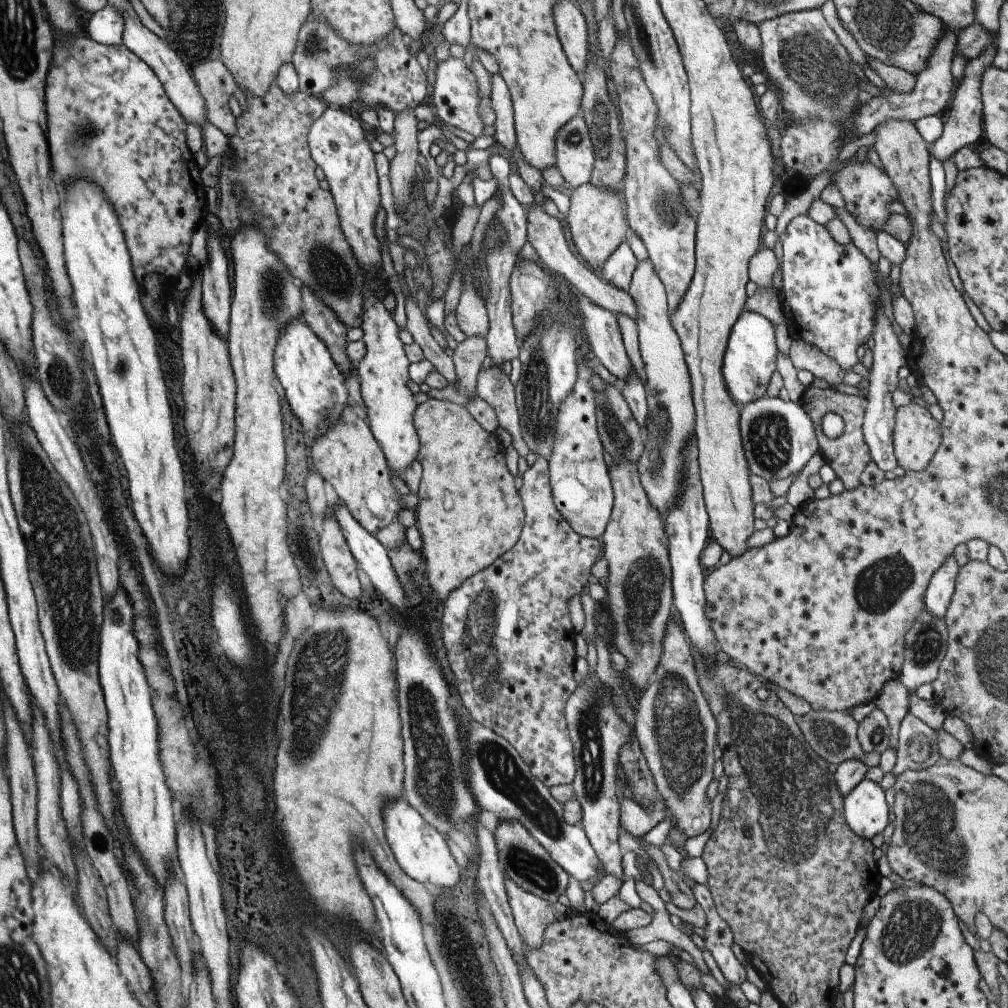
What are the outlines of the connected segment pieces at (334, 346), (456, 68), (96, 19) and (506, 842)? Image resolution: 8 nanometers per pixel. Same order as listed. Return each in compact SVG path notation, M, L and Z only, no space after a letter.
M306 286L302 293L302 317L305 323L314 331L314 334L328 347L334 362L349 372L353 362L346 356L346 333L348 328L340 322L332 308L328 308L314 292Z
M451 55L446 58L446 62L437 63L435 73L436 80L434 80L434 89L431 89L433 91L430 91L429 101L437 122L441 126L448 125L454 130L465 130L476 137L482 136L486 126L478 114L480 94L474 73L464 64L462 58L454 58Z
M107 4L100 12L89 15L85 34L92 40L106 46L123 44L124 16Z
M500 820L492 834L496 840L501 868L506 877L514 880L514 884L552 903L566 892L571 876L557 862L554 862L544 846L518 820L512 820L512 822Z

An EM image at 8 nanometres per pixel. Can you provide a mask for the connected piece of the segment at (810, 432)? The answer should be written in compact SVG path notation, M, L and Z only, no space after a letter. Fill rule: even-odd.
M766 394L741 406L739 424L750 470L764 480L796 478L810 459L820 453L812 420L799 403L785 402L779 396L769 397Z

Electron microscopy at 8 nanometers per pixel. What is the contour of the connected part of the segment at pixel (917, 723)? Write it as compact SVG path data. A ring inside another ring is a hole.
M912 713L898 717L900 743L894 774L906 770L926 770L940 760L938 734Z

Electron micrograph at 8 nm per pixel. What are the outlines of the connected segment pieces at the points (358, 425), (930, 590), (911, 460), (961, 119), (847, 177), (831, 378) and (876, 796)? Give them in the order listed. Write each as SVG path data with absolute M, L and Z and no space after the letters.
M346 406L340 420L330 426L324 436L313 441L310 452L316 472L333 486L339 500L366 532L375 535L378 530L384 530L396 521L398 512L404 508L418 509L417 494L401 495L392 484L384 452L357 407Z
M950 554L944 564L932 574L924 596L924 606L932 616L945 616L955 589L955 580L960 566Z
M917 403L895 409L893 448L904 470L924 472L941 444L941 424Z
M988 46L978 58L970 60L964 68L964 78L962 82L955 86L953 96L952 96L952 106L950 106L950 112L948 114L948 120L944 123L943 133L936 142L932 142L929 145L929 154L933 161L938 163L944 163L946 161L952 160L952 156L968 146L968 144L973 144L983 136L983 102L981 99L981 82L982 72L991 66L994 60L995 54L997 53L996 46Z
M854 162L846 164L842 170L838 170L834 176L831 176L832 183L840 190L840 194L846 202L846 210L855 218L856 222L866 228L866 230L874 230L875 233L882 231L886 220L890 218L890 202L899 200L898 190L892 179L884 174L884 170L880 170L878 166L874 166L871 162Z
M793 340L789 356L796 370L806 370L816 378L826 380L830 386L844 384L837 379L841 366L836 365L834 360L817 346L803 340Z
M864 778L843 797L843 815L856 836L871 840L888 826L890 808L884 793L877 782Z

